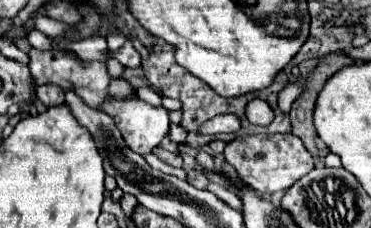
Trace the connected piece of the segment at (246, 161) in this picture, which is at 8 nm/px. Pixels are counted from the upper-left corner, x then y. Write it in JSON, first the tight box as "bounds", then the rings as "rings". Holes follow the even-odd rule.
{"bounds":[225,133,313,193],"rings":[[[293,133],[271,135],[271,141],[263,141],[263,135],[245,135],[227,143],[225,161],[237,171],[237,175],[259,193],[275,193],[291,187],[297,179],[313,169],[313,155],[305,149],[303,141]],[[251,149],[259,149],[259,155],[251,155]]]}

